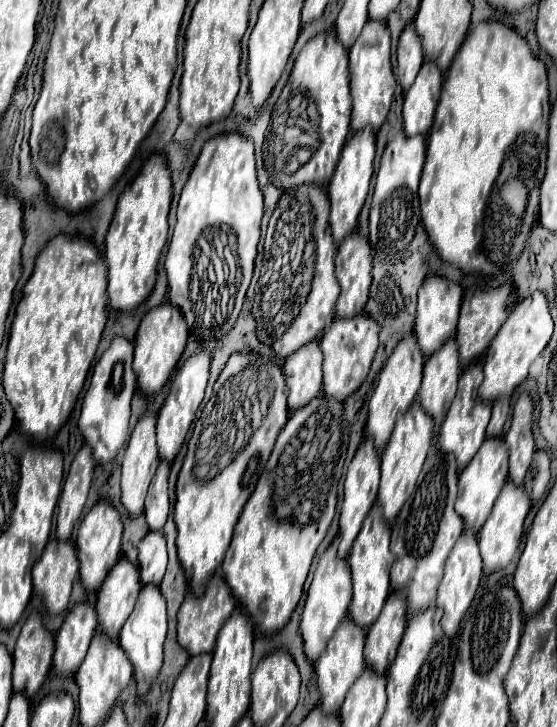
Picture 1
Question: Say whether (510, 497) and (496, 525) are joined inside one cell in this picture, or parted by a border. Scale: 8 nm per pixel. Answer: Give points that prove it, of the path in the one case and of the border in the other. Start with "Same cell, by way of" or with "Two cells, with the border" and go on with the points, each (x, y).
Same cell, by way of (495, 522)

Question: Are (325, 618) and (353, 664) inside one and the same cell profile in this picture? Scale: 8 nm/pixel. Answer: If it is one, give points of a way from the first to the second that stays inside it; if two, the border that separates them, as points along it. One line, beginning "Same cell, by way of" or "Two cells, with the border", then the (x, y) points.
Two cells, with the border (312, 663), (319, 659), (320, 653), (324, 650), (327, 642), (333, 637), (338, 625), (348, 617)

